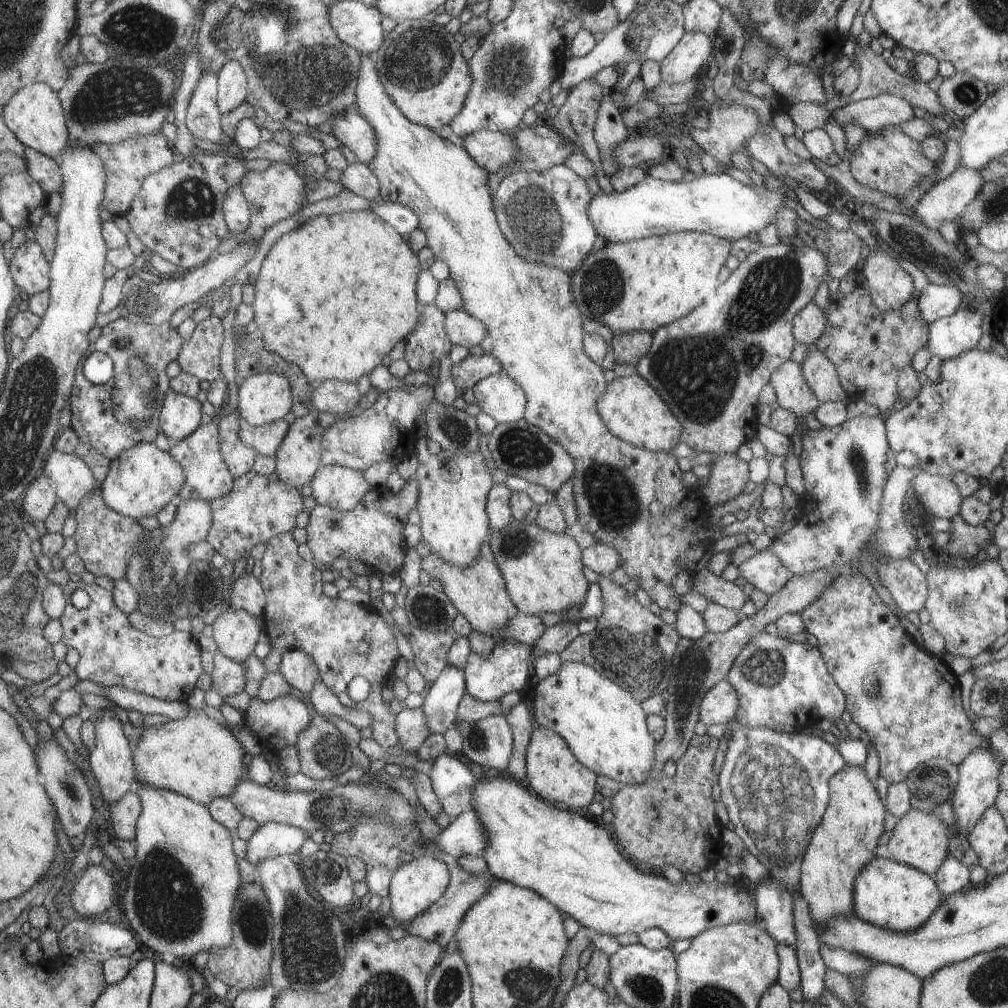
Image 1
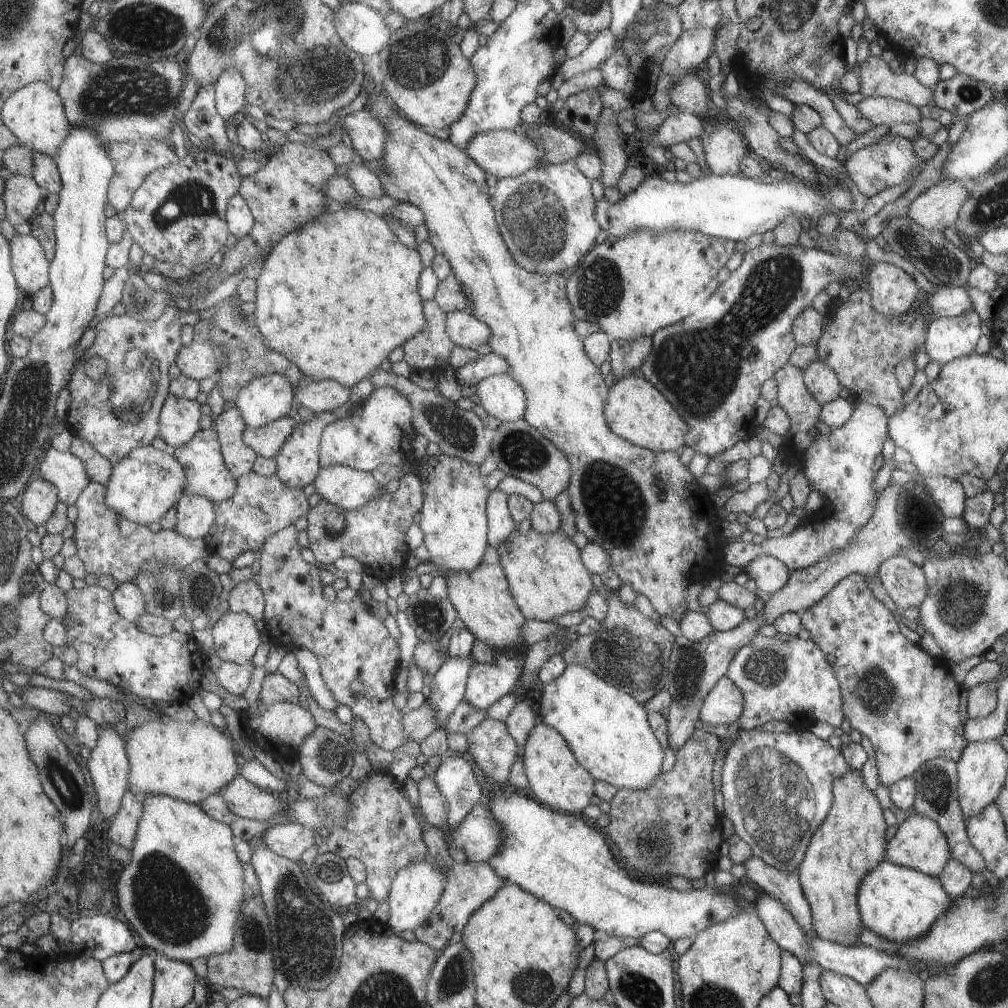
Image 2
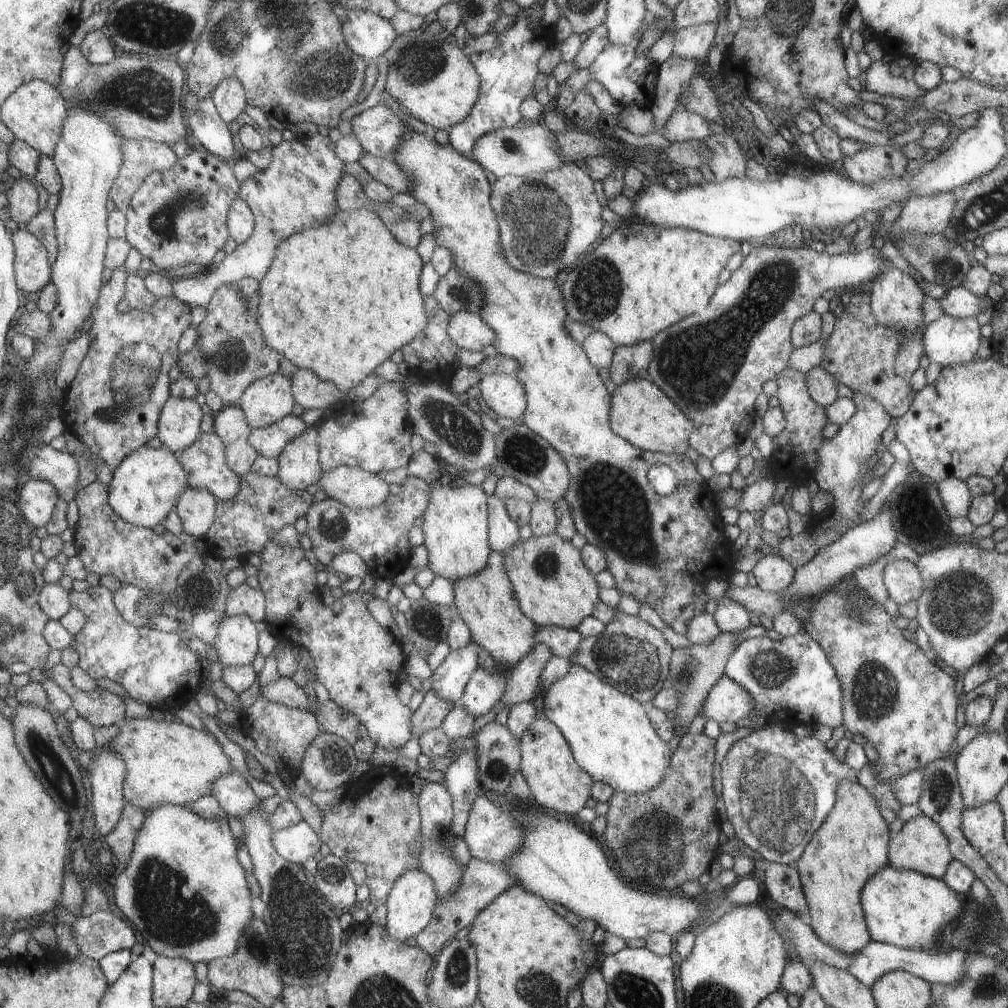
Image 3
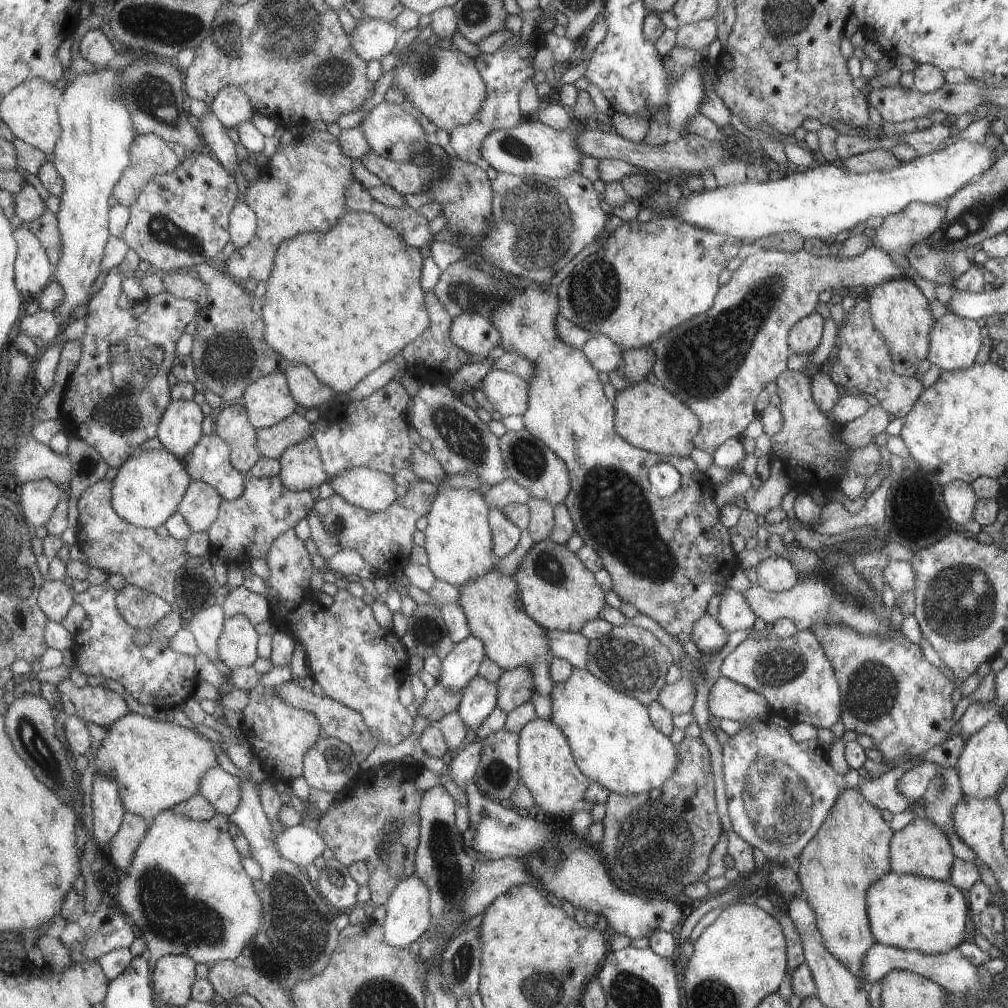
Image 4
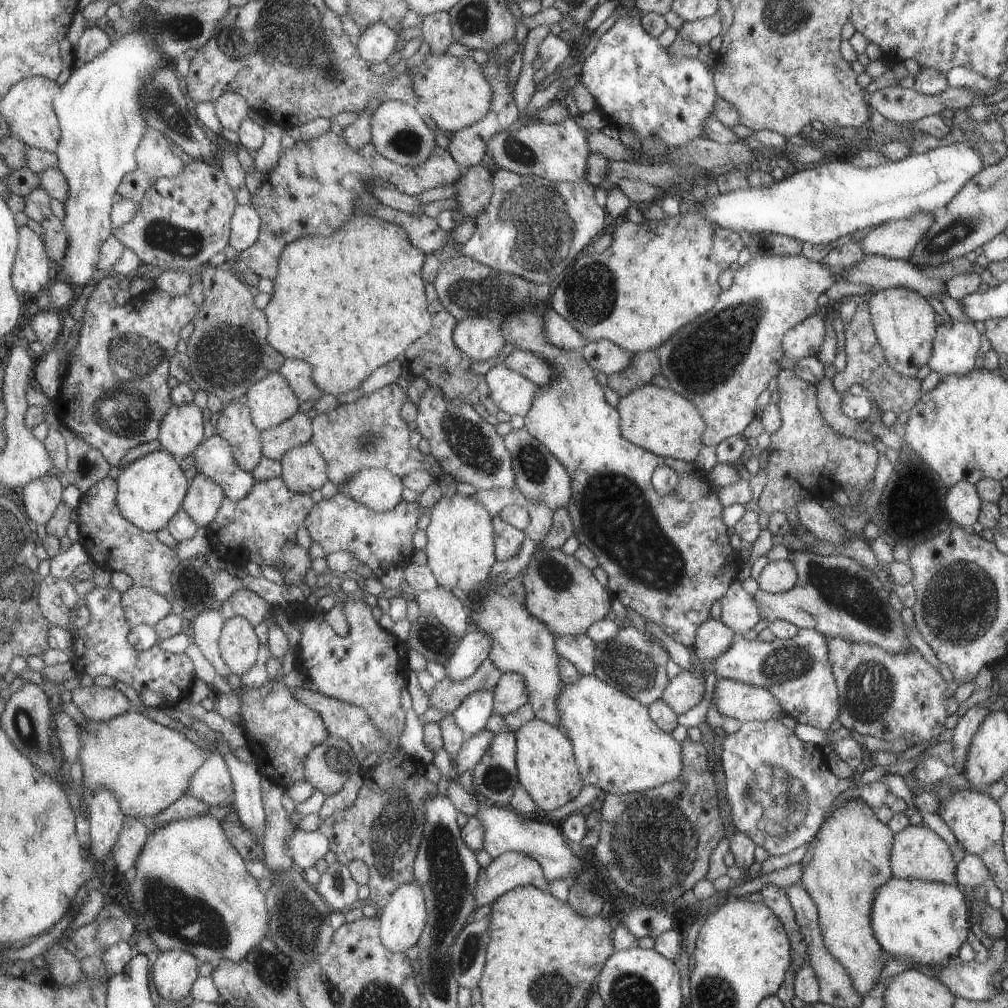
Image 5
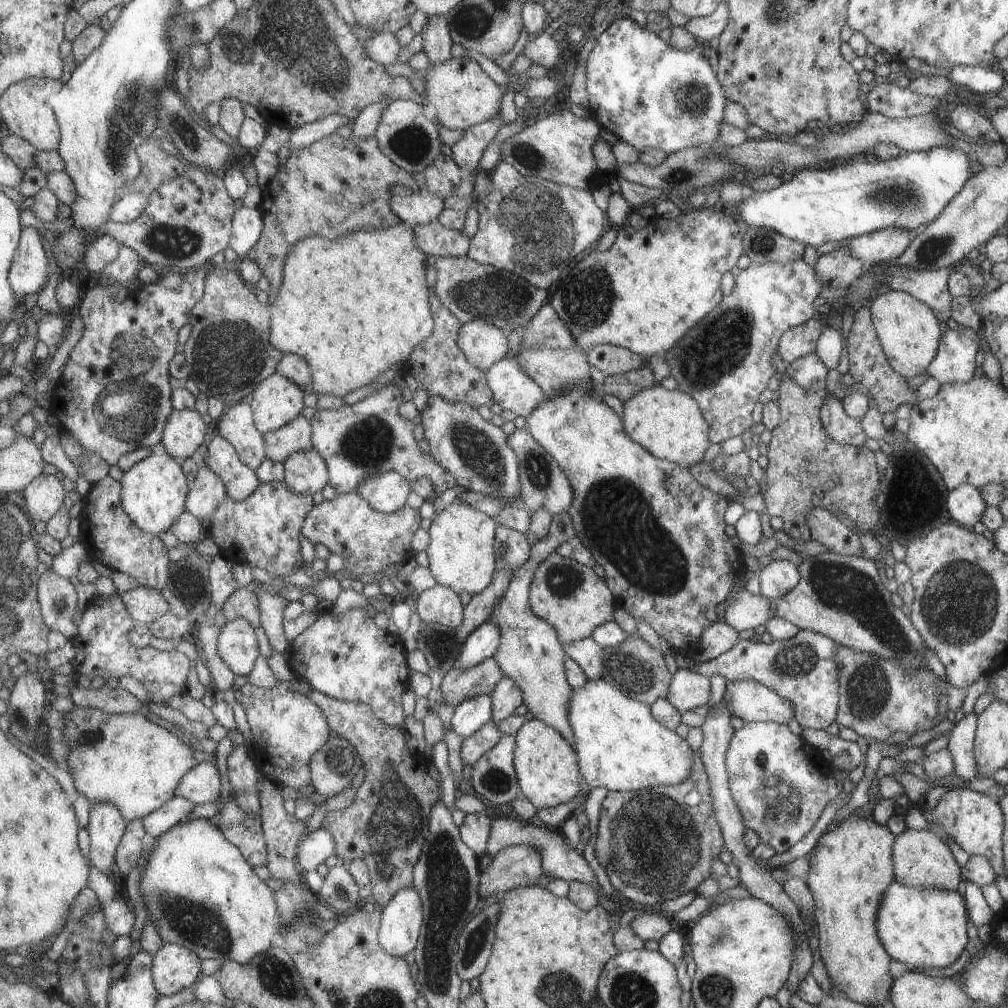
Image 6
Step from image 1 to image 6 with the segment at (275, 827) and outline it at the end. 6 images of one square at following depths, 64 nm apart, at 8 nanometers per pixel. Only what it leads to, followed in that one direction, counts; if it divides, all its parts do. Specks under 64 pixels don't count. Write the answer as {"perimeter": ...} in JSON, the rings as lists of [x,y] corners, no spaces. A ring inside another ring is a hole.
{"perimeter":[[[321,827],[300,836],[295,846],[295,862],[301,873],[315,870],[317,864],[321,864],[328,856],[333,856],[335,842],[333,836],[325,832]]]}

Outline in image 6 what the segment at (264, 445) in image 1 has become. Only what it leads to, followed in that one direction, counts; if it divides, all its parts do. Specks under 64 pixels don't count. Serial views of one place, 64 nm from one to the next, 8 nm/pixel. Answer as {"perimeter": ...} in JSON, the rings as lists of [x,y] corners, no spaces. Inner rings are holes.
{"perimeter":[[[301,414],[281,428],[271,432],[265,432],[265,456],[275,463],[283,463],[283,460],[295,451],[309,450],[312,448],[312,424]]]}

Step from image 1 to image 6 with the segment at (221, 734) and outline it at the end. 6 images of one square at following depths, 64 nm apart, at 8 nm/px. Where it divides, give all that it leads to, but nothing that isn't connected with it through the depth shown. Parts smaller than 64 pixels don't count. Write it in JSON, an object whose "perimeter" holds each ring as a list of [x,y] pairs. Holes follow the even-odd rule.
{"perimeter":[[[75,706],[74,710],[65,714],[65,724],[67,724],[63,730],[65,742],[71,746],[67,765],[73,768],[71,774],[76,791],[88,799],[90,806],[95,806],[99,802],[115,804],[126,821],[142,819],[153,810],[157,810],[161,804],[165,804],[169,798],[173,798],[177,784],[195,764],[185,743],[175,734],[152,723],[139,713],[103,714],[95,708],[89,710]]]}

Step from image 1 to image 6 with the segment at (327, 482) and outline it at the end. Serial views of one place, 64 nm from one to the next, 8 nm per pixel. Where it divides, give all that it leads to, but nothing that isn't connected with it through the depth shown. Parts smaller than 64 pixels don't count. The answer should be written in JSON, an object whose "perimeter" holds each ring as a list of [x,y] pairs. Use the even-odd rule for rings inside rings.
{"perimeter":[[[381,472],[365,478],[353,492],[367,500],[369,508],[380,513],[391,513],[405,505],[409,496],[409,481],[398,472]]]}

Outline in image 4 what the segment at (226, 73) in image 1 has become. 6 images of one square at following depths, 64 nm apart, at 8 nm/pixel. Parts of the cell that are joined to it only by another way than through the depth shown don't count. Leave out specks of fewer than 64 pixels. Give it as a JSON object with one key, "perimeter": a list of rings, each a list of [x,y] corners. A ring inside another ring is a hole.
{"perimeter":[[[231,84],[219,88],[209,106],[215,118],[227,129],[236,128],[240,122],[249,120],[253,111],[241,89]]]}

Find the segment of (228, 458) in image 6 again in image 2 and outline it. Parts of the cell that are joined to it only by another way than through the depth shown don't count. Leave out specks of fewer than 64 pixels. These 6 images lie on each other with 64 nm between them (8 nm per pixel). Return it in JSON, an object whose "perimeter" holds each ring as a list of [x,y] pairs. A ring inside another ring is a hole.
{"perimeter":[[[212,426],[196,432],[187,443],[174,448],[173,456],[176,456],[180,464],[184,465],[186,484],[183,495],[203,496],[214,502],[227,500],[229,496],[233,496],[237,488],[237,478],[228,471],[224,463],[220,451],[220,439]]]}

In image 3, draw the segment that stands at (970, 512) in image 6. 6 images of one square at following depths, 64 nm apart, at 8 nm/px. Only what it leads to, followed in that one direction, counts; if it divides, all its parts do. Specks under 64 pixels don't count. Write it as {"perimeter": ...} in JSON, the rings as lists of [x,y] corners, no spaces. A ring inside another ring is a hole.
{"perimeter":[[[945,478],[935,482],[935,486],[947,516],[950,519],[965,518],[969,504],[972,502],[972,496],[965,481]]]}

